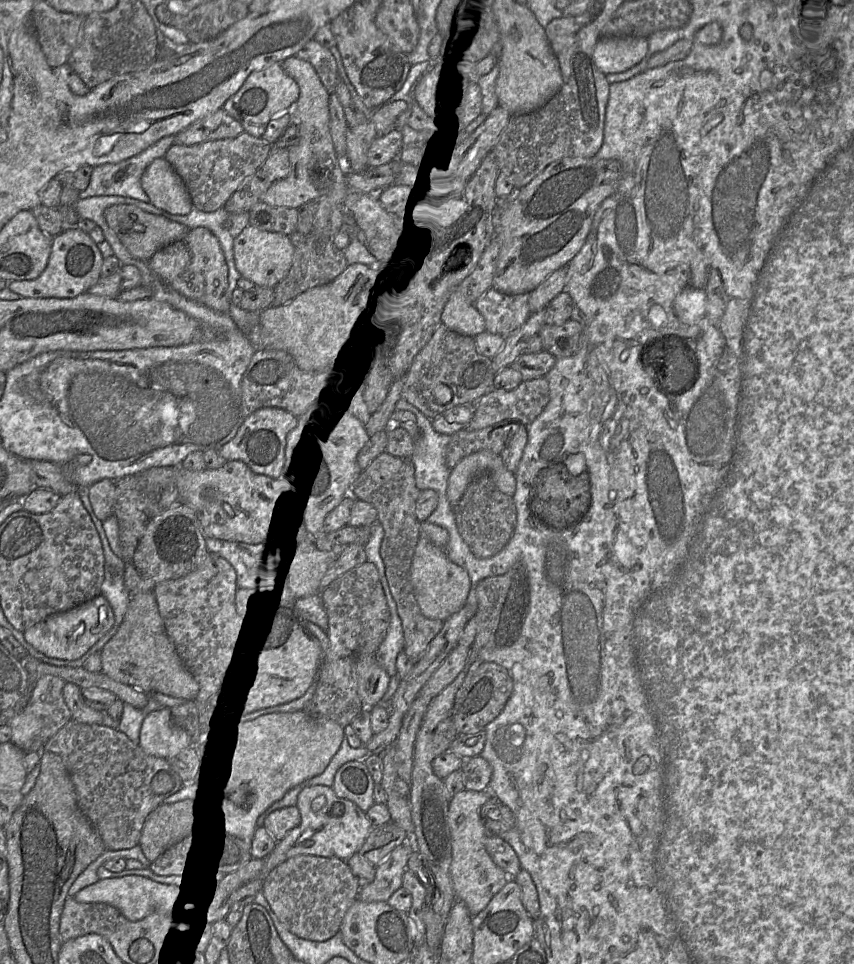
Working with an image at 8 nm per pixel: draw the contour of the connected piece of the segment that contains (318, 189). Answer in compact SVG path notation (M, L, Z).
M296 55L286 58L282 63L284 71L299 85L299 98L293 107L294 121L298 127L299 140L288 149L290 173L287 177L273 183L262 195L261 202L277 208L296 208L301 205L328 195L338 184L334 166L338 165L329 122L330 93L322 84L313 65Z

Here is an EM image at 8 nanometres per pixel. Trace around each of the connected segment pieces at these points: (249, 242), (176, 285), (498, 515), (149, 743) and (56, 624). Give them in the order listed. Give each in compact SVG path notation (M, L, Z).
M247 226L235 238L233 251L236 269L242 277L253 282L255 286L274 288L288 274L293 264L296 247L290 237L278 233Z
M205 227L190 229L180 240L177 240L157 251L149 260L148 265L156 277L184 297L197 301L213 311L228 314L231 301L227 297L228 266L218 238Z
M482 473L467 486L453 507L458 531L477 558L488 558L500 552L510 540L516 526L513 498L501 492L487 473Z
M161 707L145 717L138 744L146 754L168 758L191 741L187 731L173 722L170 708Z
M100 594L95 598L63 613L51 615L23 632L25 640L37 651L50 657L63 660L76 660L82 657L114 624L114 614L106 598Z

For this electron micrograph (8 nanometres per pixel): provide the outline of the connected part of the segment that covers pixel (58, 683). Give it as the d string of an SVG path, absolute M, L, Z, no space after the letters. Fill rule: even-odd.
M54 675L42 676L32 688L26 704L8 721L11 742L22 751L39 751L70 719L70 711L63 698L66 681Z

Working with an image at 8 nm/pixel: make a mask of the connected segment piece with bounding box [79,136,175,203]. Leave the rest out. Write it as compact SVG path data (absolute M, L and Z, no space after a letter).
M175 136L163 137L126 160L95 166L90 183L79 193L79 199L92 196L124 196L150 203L142 188L141 176L154 159L164 157L174 139Z

